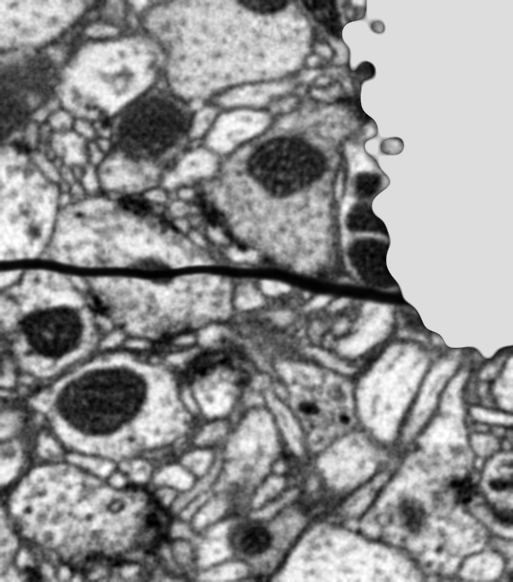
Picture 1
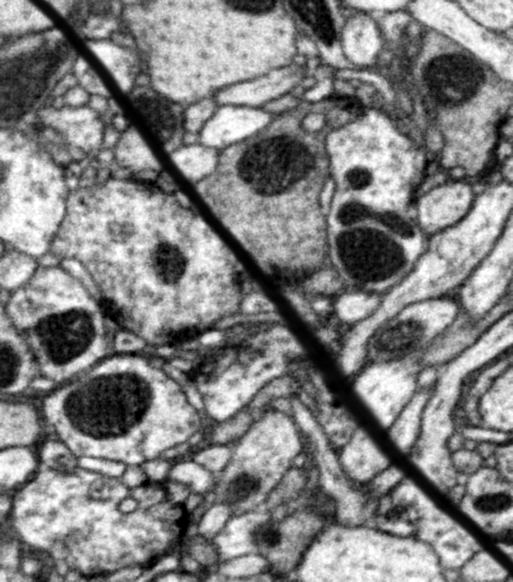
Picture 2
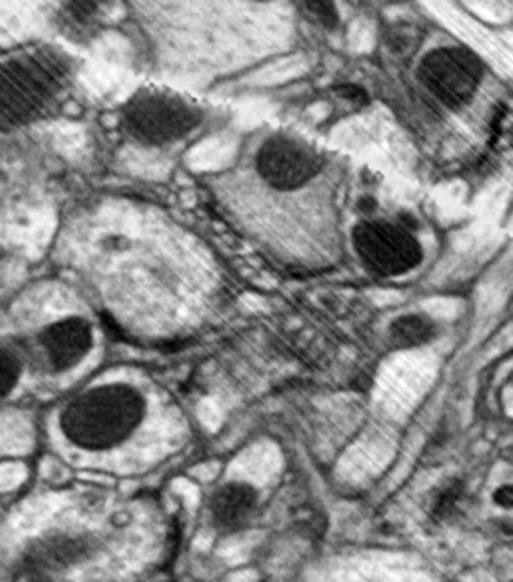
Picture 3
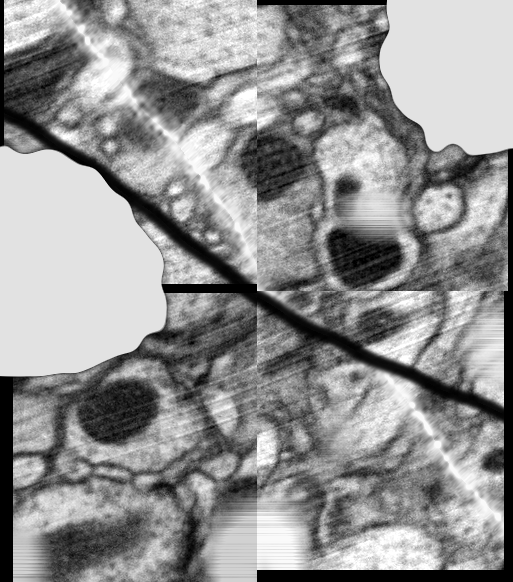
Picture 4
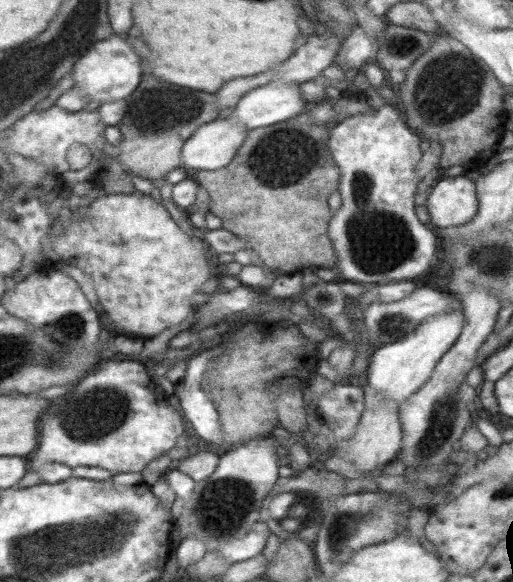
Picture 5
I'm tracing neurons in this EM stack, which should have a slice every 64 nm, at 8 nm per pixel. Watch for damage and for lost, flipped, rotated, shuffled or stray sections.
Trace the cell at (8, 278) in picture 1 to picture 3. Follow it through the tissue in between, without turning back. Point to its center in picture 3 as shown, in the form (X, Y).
(9, 275)

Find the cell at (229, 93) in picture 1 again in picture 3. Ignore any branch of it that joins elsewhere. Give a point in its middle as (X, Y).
(276, 71)

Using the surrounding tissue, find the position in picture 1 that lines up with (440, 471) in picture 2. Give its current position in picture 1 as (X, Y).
(456, 450)

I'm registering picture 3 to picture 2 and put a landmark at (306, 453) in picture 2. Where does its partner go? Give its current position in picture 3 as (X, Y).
(293, 471)

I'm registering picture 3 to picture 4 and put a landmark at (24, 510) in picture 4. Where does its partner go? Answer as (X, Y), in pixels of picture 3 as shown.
(9, 514)

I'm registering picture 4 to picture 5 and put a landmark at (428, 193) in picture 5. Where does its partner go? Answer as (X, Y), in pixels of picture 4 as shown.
(414, 199)

